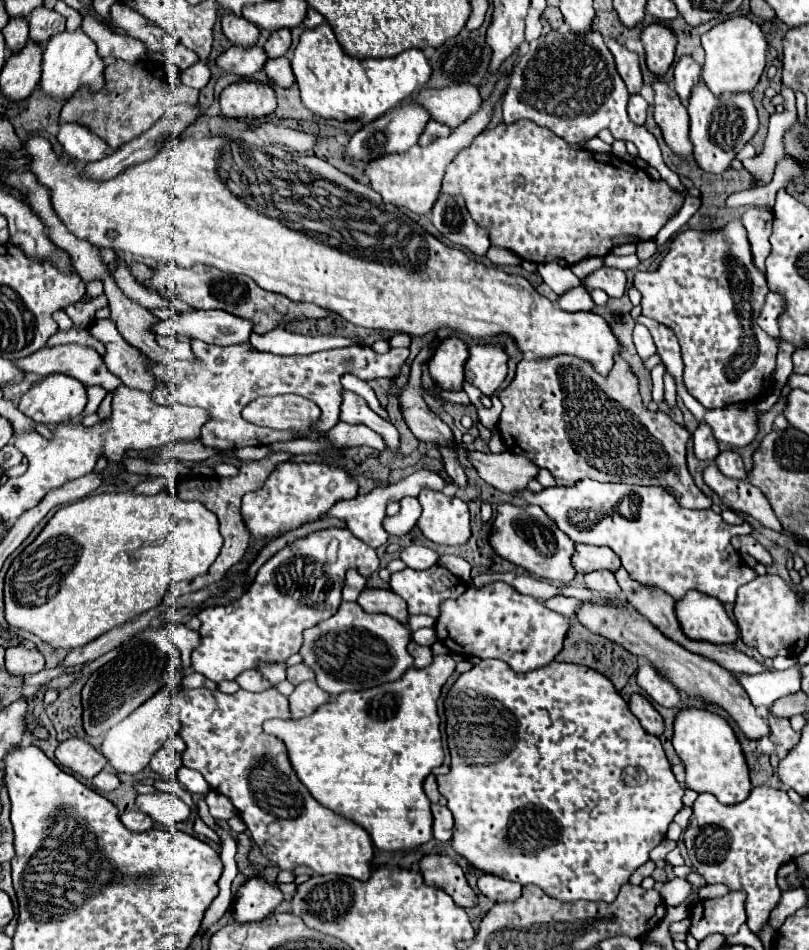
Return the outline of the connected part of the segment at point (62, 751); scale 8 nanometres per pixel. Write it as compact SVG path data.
M76 738L64 740L56 748L56 758L64 768L70 768L84 778L94 778L108 762L90 742Z

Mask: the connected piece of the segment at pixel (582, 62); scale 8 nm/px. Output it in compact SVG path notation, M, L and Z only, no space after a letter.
M552 30L538 40L528 44L528 52L518 58L510 74L510 86L502 102L502 122L514 124L516 120L528 118L542 128L552 130L556 136L564 138L568 144L578 144L582 140L594 138L600 130L608 128L616 140L634 142L640 158L654 166L662 180L670 184L676 192L684 192L684 186L664 162L660 154L658 140L644 128L634 124L626 114L628 90L620 74L616 72L614 56L608 52L600 32L590 30L586 34L558 32Z

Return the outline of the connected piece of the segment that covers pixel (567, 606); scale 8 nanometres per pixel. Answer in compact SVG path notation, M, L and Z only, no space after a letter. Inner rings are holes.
M556 596L556 598L552 598L552 600L544 602L544 604L546 604L550 610L556 610L558 614L574 616L580 600L576 600L576 598L566 598L566 596Z

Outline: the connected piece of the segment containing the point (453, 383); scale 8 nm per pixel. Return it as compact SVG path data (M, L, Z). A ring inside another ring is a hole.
M454 336L442 340L432 360L428 362L432 380L440 384L444 390L462 390L466 360L468 360L466 342Z

